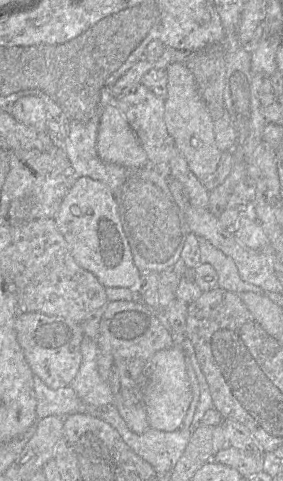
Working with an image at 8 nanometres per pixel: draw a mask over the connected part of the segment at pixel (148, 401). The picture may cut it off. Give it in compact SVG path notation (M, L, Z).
M176 346L157 351L148 366L148 383L143 394L149 426L161 431L175 431L183 423L191 401L191 384L185 366L185 353Z

